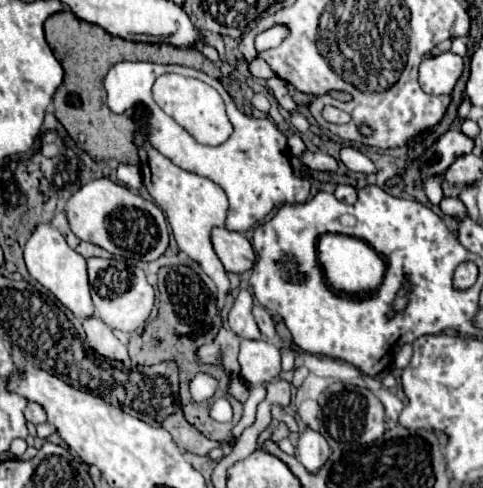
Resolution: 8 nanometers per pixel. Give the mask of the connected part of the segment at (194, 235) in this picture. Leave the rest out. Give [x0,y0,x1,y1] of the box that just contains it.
[140,146,230,306]

